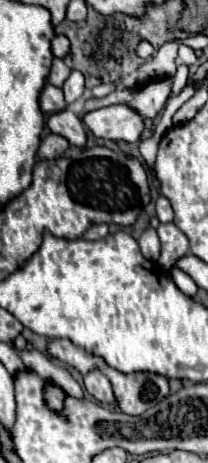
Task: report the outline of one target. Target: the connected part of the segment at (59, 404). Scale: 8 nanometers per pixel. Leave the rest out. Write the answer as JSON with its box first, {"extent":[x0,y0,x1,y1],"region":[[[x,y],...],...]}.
{"extent":[43,381,65,413],"region":[[[47,381],[43,385],[43,399],[45,399],[47,407],[51,407],[51,411],[61,413],[63,411],[63,403],[65,403],[65,391],[57,383]]]}

